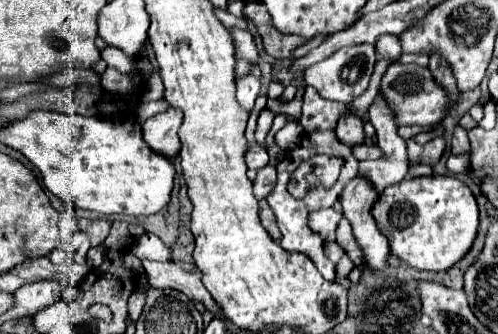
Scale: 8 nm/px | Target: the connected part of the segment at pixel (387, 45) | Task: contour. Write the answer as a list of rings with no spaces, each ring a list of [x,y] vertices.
[[[382,34],[382,36],[378,36],[376,52],[380,54],[380,58],[384,58],[388,62],[396,62],[400,58],[400,54],[402,54],[398,36],[394,36],[394,34]]]

